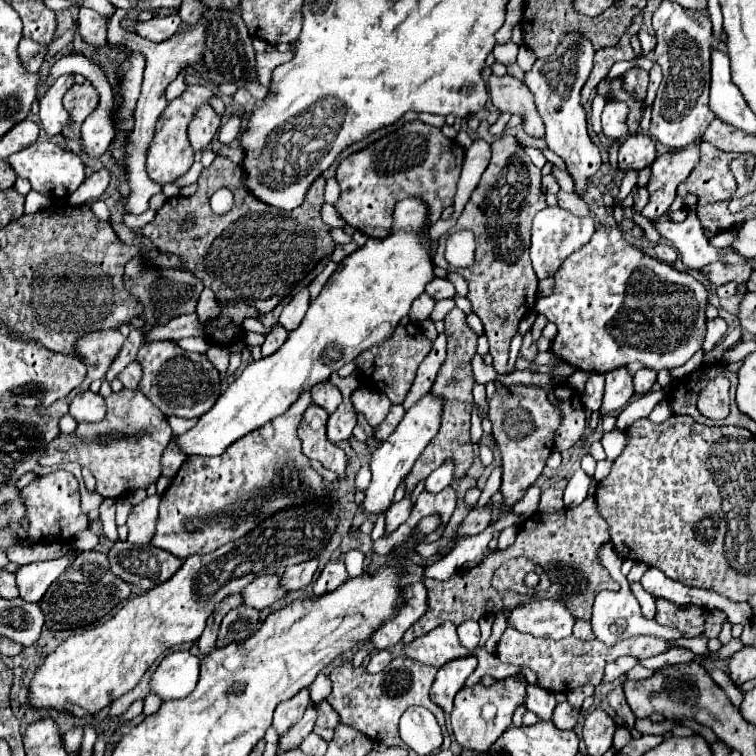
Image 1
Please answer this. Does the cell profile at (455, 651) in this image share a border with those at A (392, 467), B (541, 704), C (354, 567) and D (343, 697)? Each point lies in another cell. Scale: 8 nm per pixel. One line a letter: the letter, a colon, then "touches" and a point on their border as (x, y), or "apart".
A: apart
B: apart
C: apart
D: touches (422, 663)

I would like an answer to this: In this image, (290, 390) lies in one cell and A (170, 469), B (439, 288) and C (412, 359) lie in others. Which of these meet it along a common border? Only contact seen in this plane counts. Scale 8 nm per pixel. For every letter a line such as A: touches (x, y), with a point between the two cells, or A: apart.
A: touches (179, 449)
B: touches (428, 283)
C: touches (379, 344)

